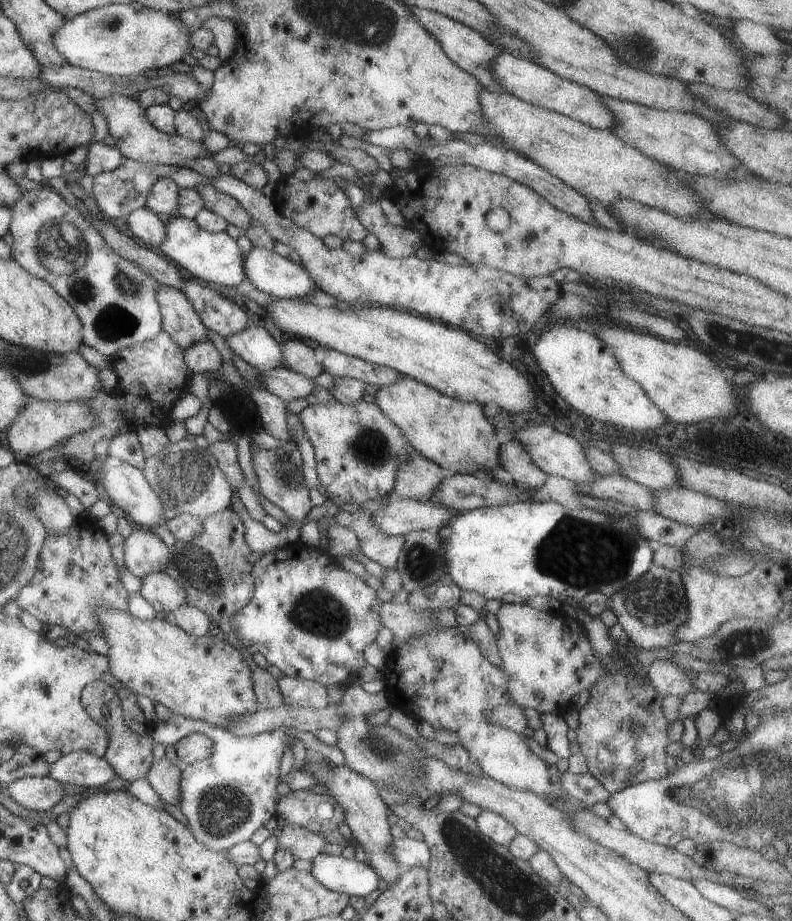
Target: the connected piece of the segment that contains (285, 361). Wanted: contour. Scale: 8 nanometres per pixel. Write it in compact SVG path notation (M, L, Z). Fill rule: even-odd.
M297 339L282 341L279 348L282 354L282 364L289 370L308 379L315 378L323 372L320 363L313 358L312 348Z

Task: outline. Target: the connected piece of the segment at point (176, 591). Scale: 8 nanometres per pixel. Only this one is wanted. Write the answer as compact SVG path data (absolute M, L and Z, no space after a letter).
M159 571L141 578L137 592L153 607L155 612L168 613L186 602L182 586L167 573Z

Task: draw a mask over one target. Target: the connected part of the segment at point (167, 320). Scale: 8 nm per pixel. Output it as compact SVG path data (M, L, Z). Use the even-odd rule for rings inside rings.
M157 285L154 295L162 316L161 330L182 348L182 352L190 344L208 339L201 319L179 289Z

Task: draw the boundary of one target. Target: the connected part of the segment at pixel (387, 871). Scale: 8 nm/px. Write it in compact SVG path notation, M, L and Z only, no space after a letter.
M309 753L299 771L305 771L312 775L317 784L325 786L326 793L324 794L334 798L339 803L339 806L342 806L344 821L350 828L352 836L357 839L359 846L362 847L369 866L373 868L375 874L381 880L386 882L387 888L389 888L406 868L395 862L395 859L390 855L390 844L393 838L389 833L390 826L387 823L389 812L377 793L377 786L367 777L356 773L349 767L341 765L329 766L324 763L324 760L319 754Z

